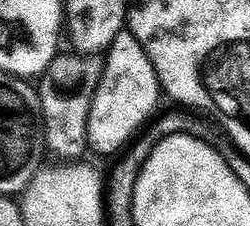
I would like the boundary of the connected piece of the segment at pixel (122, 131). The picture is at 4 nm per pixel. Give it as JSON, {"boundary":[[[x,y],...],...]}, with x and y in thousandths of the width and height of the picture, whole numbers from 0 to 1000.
{"boundary":[[[484,142],[416,252],[404,358],[372,425],[356,509],[356,637],[368,668],[376,655],[420,690],[464,695],[584,562],[588,535],[632,491],[628,438],[648,438],[648,425],[644,367],[572,204],[556,204],[528,142]]]}

